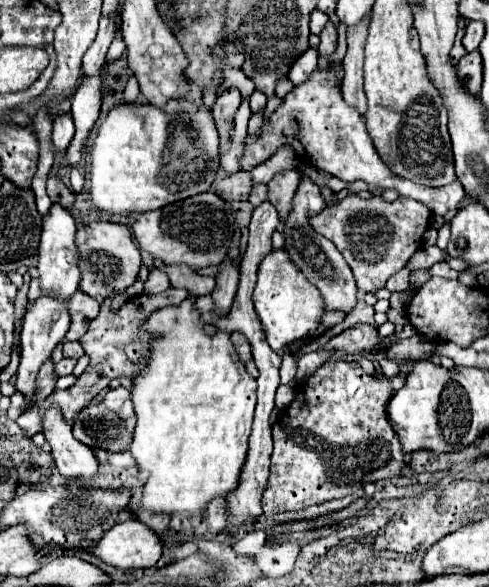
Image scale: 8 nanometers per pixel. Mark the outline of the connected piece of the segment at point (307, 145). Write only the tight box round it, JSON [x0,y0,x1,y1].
[240,64,464,216]

